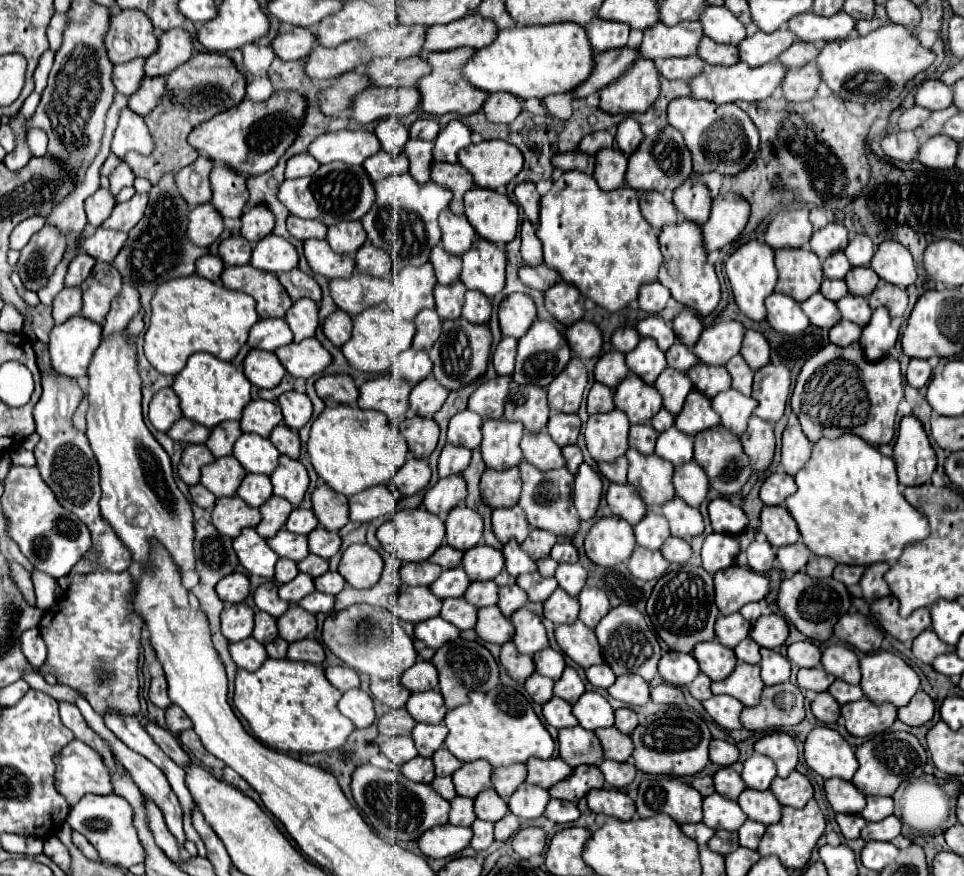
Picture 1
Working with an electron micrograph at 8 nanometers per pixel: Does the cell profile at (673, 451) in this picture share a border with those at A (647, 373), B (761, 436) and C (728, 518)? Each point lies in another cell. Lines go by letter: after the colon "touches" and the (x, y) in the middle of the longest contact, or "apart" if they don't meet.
A: apart
B: apart
C: apart

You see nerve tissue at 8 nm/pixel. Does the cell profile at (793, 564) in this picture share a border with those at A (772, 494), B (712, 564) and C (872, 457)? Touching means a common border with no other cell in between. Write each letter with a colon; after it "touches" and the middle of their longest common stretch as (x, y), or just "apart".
A: apart
B: apart
C: touches (806, 546)

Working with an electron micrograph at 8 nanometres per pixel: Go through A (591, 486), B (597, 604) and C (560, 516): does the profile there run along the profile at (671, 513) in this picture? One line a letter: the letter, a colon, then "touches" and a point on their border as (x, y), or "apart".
A: apart
B: apart
C: apart

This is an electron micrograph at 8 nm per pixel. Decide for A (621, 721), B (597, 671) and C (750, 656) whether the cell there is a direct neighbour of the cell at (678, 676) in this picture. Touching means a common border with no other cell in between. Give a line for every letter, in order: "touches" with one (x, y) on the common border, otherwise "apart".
A: apart
B: apart
C: apart

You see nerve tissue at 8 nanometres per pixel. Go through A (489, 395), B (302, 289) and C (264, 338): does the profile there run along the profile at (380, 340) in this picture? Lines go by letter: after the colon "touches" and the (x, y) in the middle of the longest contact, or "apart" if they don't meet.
A: apart
B: apart
C: apart

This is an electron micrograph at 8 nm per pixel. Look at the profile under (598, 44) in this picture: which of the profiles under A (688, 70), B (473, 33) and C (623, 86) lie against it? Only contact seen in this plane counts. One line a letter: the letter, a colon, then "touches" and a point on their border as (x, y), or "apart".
A: apart
B: apart
C: apart

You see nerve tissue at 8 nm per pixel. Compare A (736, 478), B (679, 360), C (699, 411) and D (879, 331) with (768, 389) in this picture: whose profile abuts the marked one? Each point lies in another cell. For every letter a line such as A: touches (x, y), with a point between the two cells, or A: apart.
A: apart
B: apart
C: apart
D: apart

